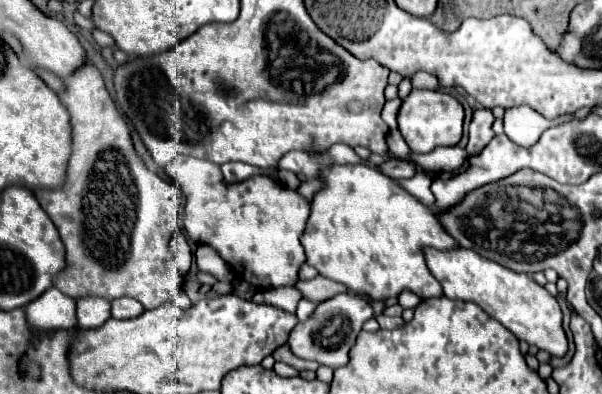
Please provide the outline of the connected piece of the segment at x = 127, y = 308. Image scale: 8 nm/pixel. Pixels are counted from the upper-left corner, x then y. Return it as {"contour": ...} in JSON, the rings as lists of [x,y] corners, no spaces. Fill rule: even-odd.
{"contour":[[[116,298],[112,300],[112,316],[118,320],[128,320],[128,318],[136,318],[144,312],[142,304],[134,298]]]}

